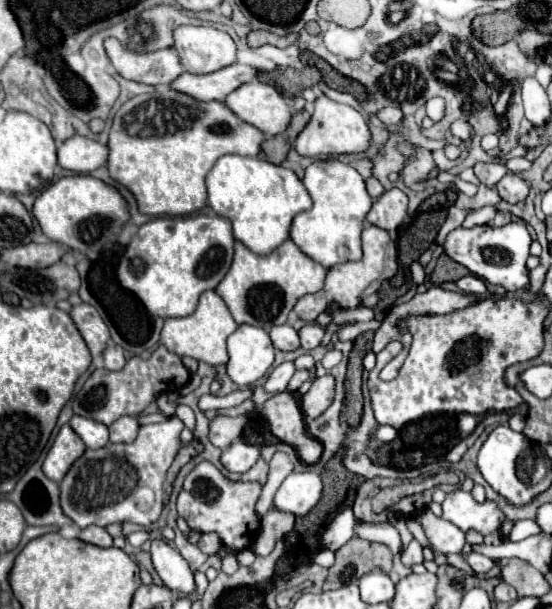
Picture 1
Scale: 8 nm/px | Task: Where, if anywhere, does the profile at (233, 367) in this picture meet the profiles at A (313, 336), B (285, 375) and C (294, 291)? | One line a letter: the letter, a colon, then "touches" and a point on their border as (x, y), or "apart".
A: apart
B: touches (270, 370)
C: touches (255, 326)

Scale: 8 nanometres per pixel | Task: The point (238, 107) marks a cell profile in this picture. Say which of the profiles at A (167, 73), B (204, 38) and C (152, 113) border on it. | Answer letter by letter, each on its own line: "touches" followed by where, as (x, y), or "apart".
A: apart
B: apart
C: touches (244, 120)

